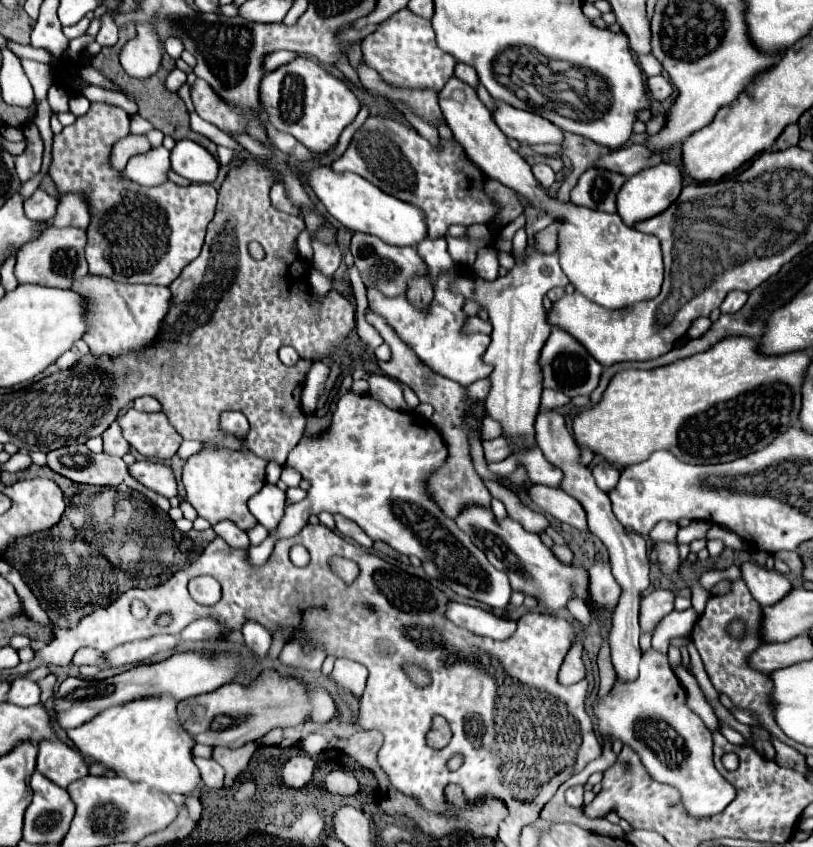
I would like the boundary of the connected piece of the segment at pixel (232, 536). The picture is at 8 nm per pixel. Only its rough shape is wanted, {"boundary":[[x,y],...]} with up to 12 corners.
{"boundary":[[228,519],[212,529],[232,547],[250,547],[246,531]]}

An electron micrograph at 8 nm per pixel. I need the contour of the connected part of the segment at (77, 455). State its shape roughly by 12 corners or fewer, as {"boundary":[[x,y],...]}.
{"boundary":[[86,445],[48,453],[48,467],[74,483],[120,485],[144,493],[162,511],[164,497],[128,475],[122,459]]}

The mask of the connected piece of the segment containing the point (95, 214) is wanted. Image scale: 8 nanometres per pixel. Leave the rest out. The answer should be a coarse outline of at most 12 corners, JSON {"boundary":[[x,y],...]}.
{"boundary":[[130,115],[54,135],[50,177],[90,201],[86,261],[170,285],[200,255],[212,185],[140,187],[108,165]]}

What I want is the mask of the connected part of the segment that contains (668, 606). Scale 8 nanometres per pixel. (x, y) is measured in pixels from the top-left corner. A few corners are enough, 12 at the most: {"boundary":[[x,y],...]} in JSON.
{"boundary":[[660,587],[640,603],[640,631],[652,635],[674,611],[672,591]]}

